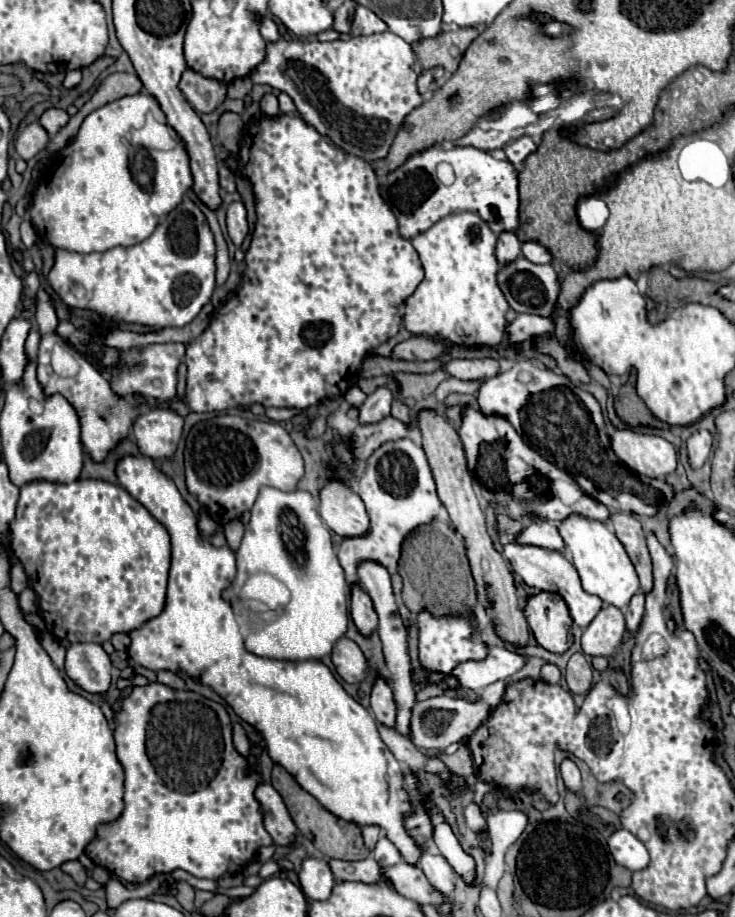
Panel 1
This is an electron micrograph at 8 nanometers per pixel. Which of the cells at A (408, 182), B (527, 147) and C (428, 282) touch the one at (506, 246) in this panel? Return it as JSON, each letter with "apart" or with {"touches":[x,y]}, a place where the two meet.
{"A":{"touches":[505,231]},"B":"apart","C":{"touches":[495,251]}}

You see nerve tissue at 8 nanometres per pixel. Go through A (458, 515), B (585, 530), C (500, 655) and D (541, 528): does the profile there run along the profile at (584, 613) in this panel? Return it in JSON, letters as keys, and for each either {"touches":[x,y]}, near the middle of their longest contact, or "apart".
{"A":{"touches":[508,563]},"B":{"touches":[581,581]},"C":"apart","D":{"touches":[534,546]}}

